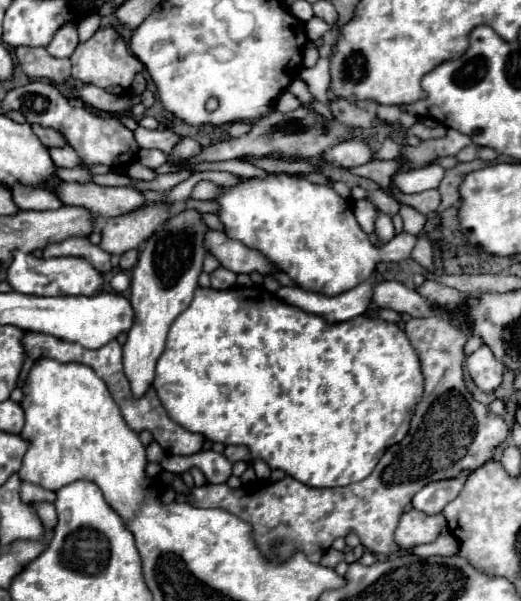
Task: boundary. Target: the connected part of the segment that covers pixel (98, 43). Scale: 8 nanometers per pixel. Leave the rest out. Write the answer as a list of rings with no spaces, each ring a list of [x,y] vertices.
[[[108,25],[108,27],[100,27],[86,43],[80,43],[74,51],[74,55],[70,57],[72,61],[72,77],[80,79],[84,83],[92,83],[96,87],[102,87],[110,93],[124,93],[118,89],[128,89],[134,81],[134,77],[138,73],[144,71],[144,63],[140,63],[126,47],[122,35],[118,35],[118,31]]]

